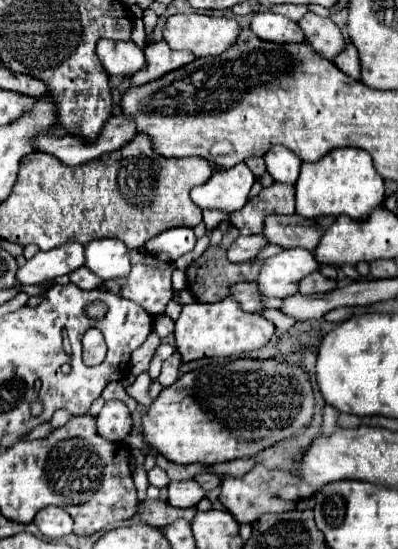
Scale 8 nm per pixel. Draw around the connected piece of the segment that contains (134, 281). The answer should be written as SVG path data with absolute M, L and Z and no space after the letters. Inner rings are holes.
M132 253L130 255L130 261L132 261L132 271L130 275L122 277L122 279L112 279L112 281L106 281L102 283L102 291L110 291L110 293L116 293L124 299L130 299L134 303L138 303L146 313L150 315L162 315L168 301L172 299L174 295L174 289L172 289L172 281L170 281L170 275L174 271L174 263L166 263L166 261L160 261L158 257L150 255L150 253Z

